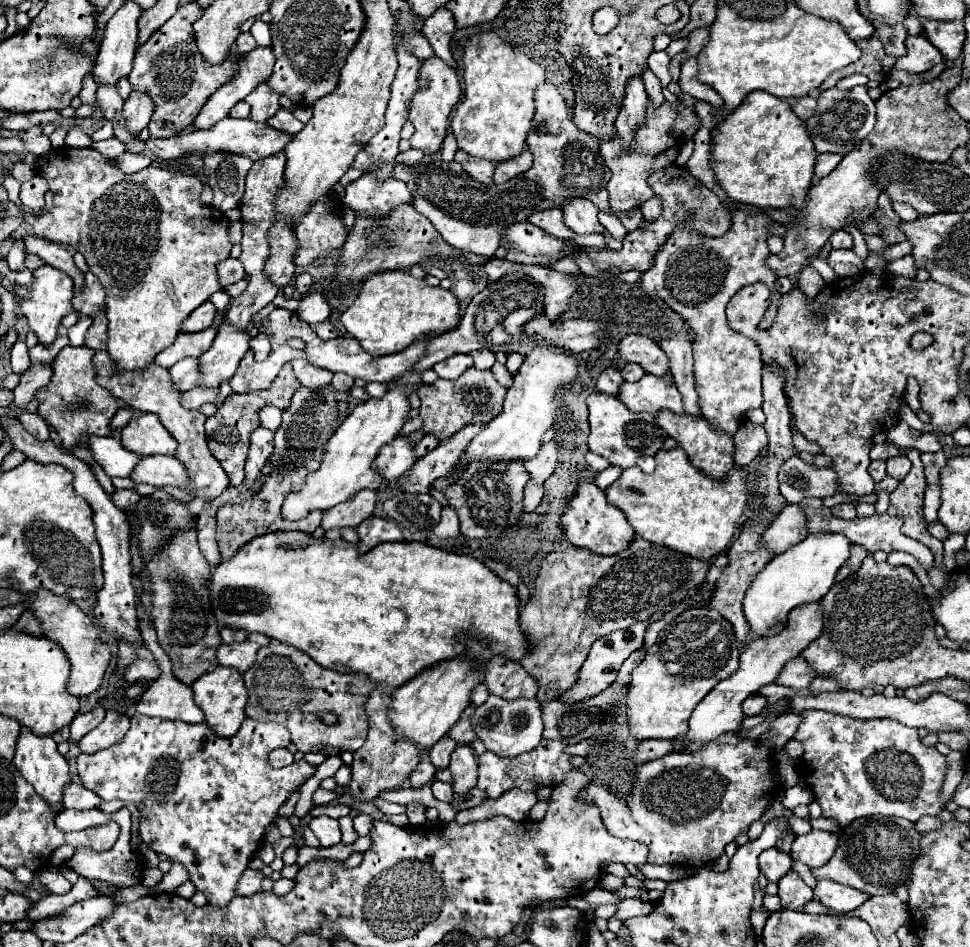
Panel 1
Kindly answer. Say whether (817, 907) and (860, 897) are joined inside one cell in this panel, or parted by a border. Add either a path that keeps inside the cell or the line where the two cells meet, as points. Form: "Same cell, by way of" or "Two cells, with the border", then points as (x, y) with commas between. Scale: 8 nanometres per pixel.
Two cells, with the border (820, 902), (824, 904), (824, 906), (827, 906), (832, 910), (843, 913)

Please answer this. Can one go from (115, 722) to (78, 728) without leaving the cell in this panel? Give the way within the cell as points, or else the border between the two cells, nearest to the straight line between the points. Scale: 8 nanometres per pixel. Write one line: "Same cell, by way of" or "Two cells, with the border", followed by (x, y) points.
Two cells, with the border (78, 742), (86, 734), (88, 734), (88, 732), (91, 732), (96, 726), (98, 726), (98, 724), (100, 724), (102, 720), (104, 720), (107, 711)

